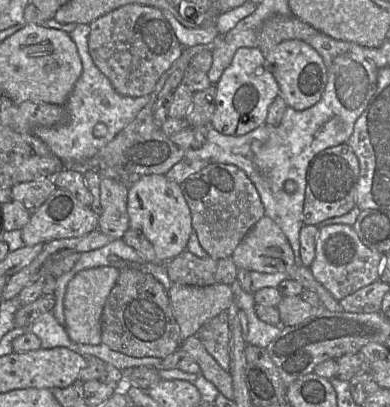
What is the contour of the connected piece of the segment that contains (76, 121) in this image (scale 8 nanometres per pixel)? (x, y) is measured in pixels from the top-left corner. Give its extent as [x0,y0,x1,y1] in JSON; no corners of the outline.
[32,24,150,163]

